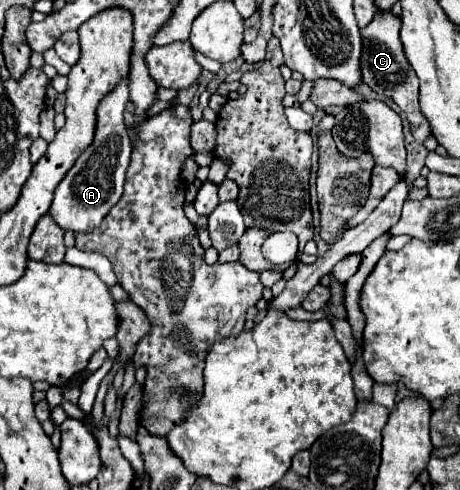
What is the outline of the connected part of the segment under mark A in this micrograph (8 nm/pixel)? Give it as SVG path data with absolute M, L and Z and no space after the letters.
M123 79L109 91L99 107L97 107L97 125L95 125L95 139L93 143L79 155L75 165L67 171L65 179L57 185L49 215L55 223L73 233L87 233L99 227L105 219L107 211L119 201L125 183L125 171L129 167L131 157L131 139L127 135L127 127L123 123L125 105L129 103L129 79Z

